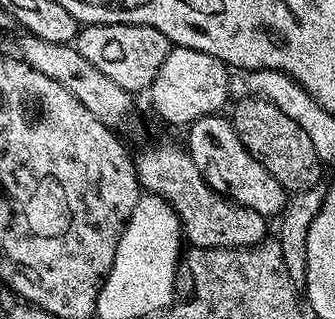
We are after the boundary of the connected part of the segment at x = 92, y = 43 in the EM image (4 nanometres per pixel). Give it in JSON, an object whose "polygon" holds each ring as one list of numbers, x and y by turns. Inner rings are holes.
{"polygon":[[90,23,81,26,74,46,86,61,90,61,90,65,102,69,110,81,122,85,124,91,139,93,151,88,154,77,158,77,158,69,162,69,162,61,166,61,174,45,158,33,158,29,141,23]]}

